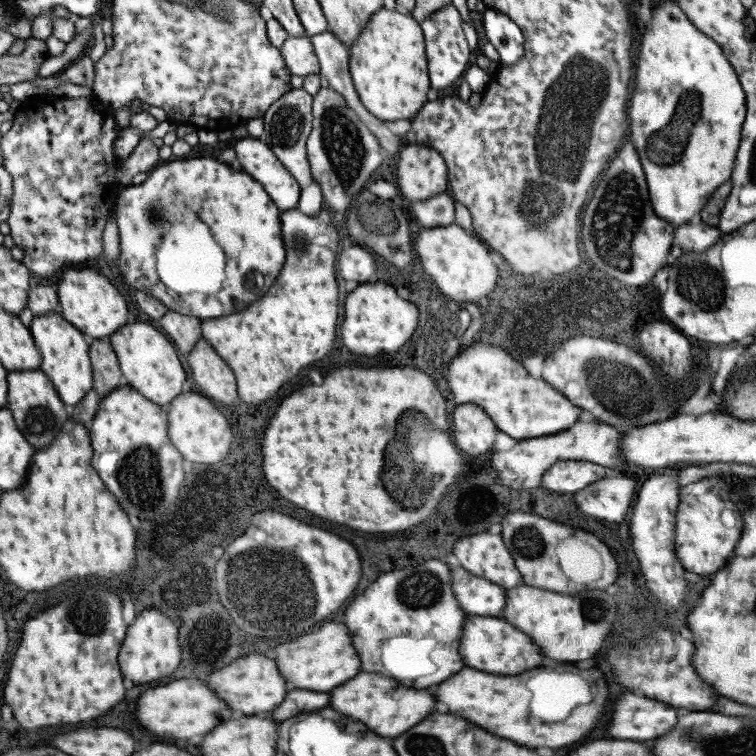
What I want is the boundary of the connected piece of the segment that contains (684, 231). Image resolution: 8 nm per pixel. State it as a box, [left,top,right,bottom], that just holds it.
[675,218,723,252]

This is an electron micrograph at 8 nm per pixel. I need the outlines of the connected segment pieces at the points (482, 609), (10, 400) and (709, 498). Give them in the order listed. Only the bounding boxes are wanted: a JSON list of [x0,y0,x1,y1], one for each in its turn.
[[449,565,505,617],[6,370,69,448],[674,478,743,574]]

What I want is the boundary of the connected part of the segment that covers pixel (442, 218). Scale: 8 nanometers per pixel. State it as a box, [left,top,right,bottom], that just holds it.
[411,192,454,228]

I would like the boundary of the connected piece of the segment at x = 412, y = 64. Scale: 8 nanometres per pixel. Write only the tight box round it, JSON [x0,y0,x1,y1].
[348,8,429,122]

